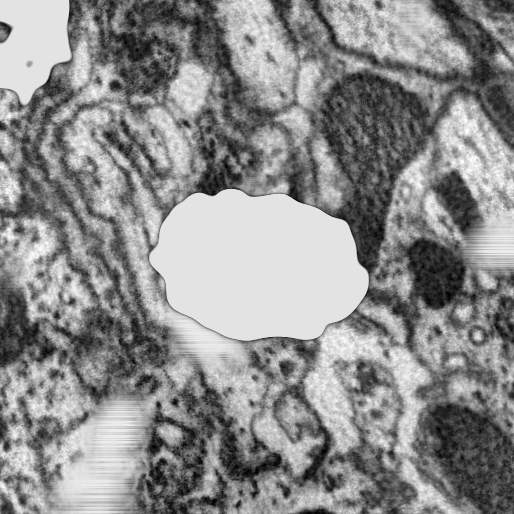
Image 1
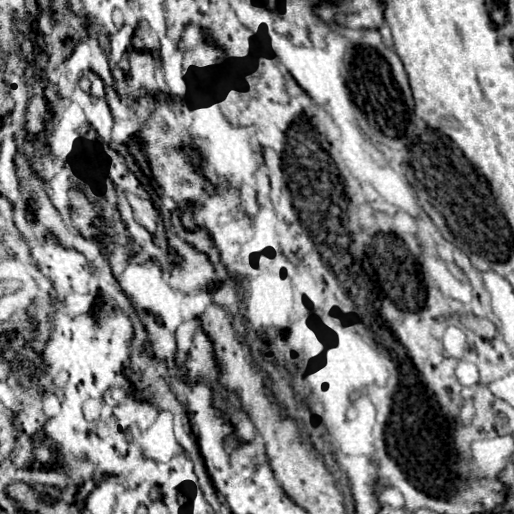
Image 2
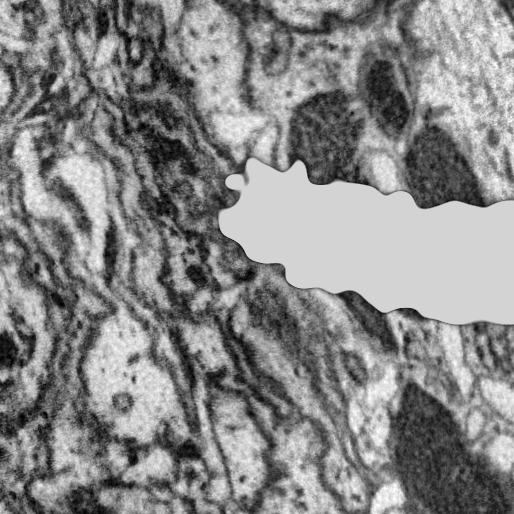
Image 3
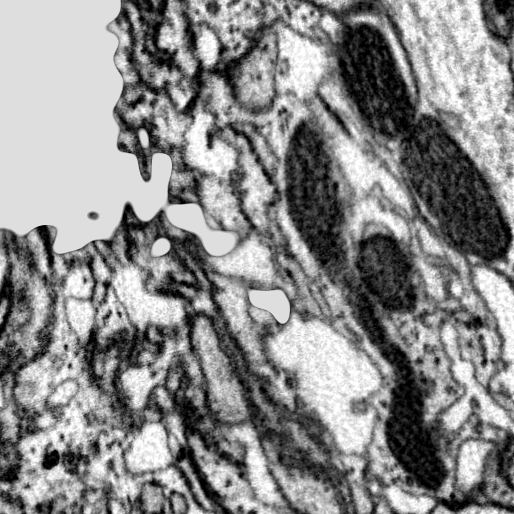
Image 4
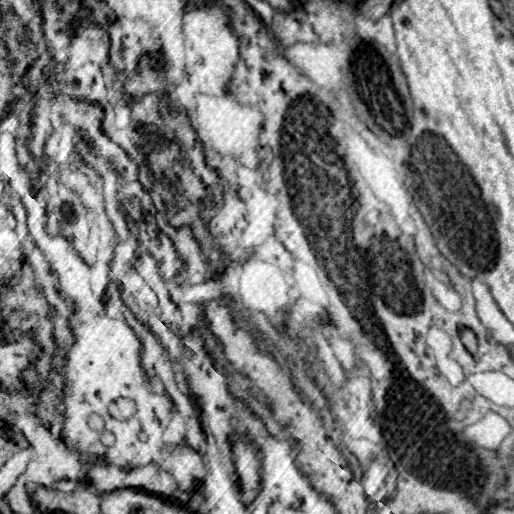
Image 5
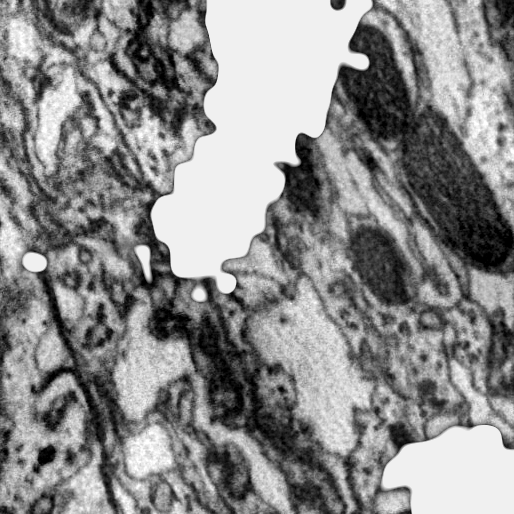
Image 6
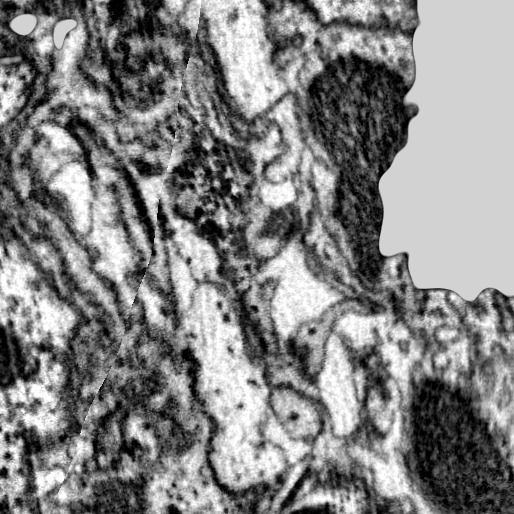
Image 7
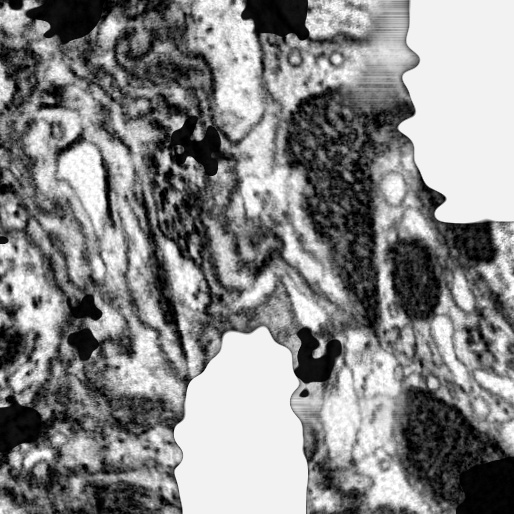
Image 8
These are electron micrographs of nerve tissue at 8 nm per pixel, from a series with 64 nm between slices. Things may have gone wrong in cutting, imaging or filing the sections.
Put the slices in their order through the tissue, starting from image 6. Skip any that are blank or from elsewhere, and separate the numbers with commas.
6, 4, 2, 5, 3, 8, 7, 1

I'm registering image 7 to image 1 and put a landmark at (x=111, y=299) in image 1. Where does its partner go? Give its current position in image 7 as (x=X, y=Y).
(x=110, y=318)

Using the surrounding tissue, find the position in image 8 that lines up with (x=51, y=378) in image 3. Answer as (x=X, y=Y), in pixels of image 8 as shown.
(x=39, y=375)

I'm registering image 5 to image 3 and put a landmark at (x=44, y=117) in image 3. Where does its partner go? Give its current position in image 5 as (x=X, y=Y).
(x=30, y=117)

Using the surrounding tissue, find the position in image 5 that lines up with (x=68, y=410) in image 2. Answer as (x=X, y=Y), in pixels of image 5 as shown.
(x=72, y=422)

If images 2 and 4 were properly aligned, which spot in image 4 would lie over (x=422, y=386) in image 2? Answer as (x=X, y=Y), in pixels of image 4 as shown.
(x=419, y=385)

